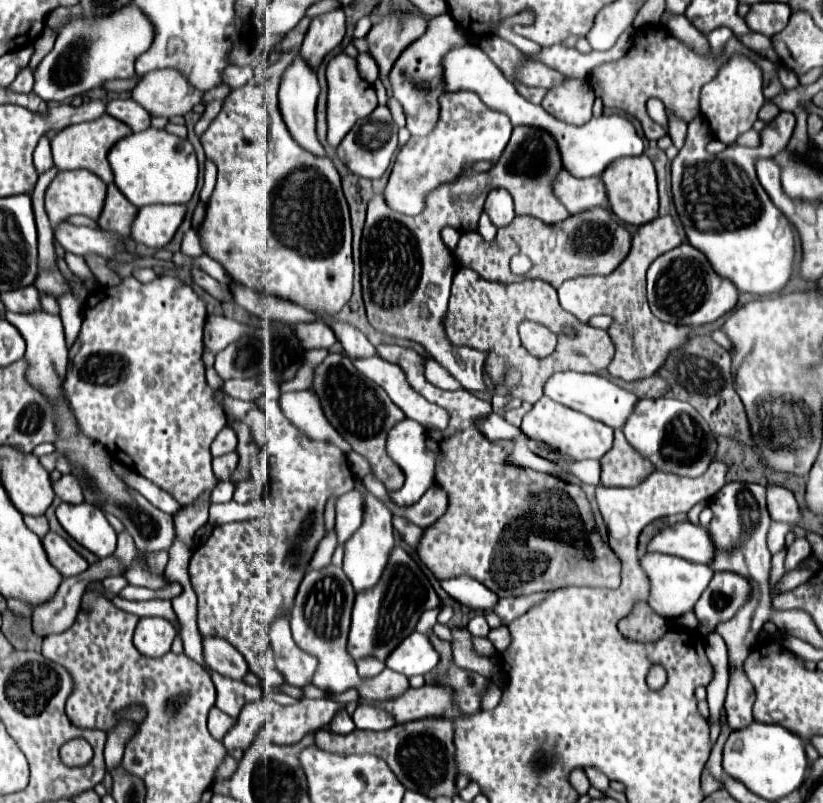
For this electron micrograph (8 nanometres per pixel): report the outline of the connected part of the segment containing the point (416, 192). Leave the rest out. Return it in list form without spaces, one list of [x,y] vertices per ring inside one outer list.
[[[447,92],[441,96],[441,116],[435,130],[423,138],[411,136],[411,140],[397,154],[385,188],[387,204],[401,214],[419,214],[425,206],[425,194],[437,184],[457,178],[469,168],[471,162],[497,160],[509,142],[511,130],[513,124],[509,116],[487,108],[475,92]]]

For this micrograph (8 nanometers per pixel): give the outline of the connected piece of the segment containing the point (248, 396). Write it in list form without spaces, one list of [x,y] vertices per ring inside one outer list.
[[[229,380],[223,384],[223,392],[239,400],[257,400],[261,396],[261,384],[257,380]]]

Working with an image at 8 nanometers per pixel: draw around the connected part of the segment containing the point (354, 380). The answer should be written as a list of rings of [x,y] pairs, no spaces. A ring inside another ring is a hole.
[[[327,354],[327,358],[315,368],[311,390],[319,396],[323,412],[331,426],[351,444],[355,452],[359,452],[371,464],[371,474],[383,482],[389,492],[395,492],[403,486],[405,476],[397,464],[385,452],[387,432],[405,418],[405,414],[389,400],[383,388],[377,388],[371,380],[361,376],[351,360],[341,354]]]

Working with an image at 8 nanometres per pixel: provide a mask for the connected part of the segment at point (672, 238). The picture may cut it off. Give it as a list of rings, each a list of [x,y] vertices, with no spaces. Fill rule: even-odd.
[[[671,216],[655,218],[653,222],[647,222],[633,234],[631,252],[617,270],[613,270],[607,276],[581,276],[565,280],[557,288],[561,306],[573,316],[577,316],[581,322],[587,322],[591,316],[597,314],[609,314],[615,318],[615,322],[609,326],[609,336],[615,342],[615,358],[607,368],[611,378],[635,382],[657,374],[669,358],[669,354],[683,348],[683,344],[693,336],[691,328],[661,322],[657,316],[653,316],[645,298],[645,272],[649,264],[657,256],[679,246],[681,242],[683,236],[679,232],[679,224]]]

